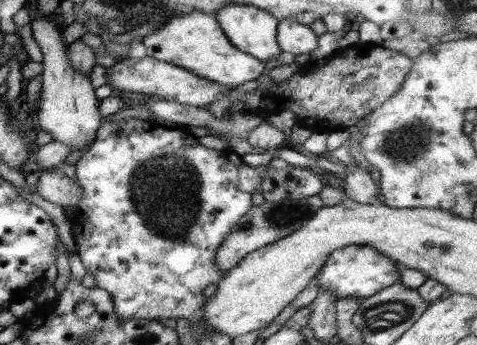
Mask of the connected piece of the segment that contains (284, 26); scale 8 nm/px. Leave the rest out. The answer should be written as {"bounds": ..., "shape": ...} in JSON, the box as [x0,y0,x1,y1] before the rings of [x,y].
{"bounds":[276,18,318,55],"shape":[[[292,18],[280,20],[277,26],[276,40],[282,51],[293,53],[293,55],[310,53],[318,44],[317,34],[309,26]]]}

